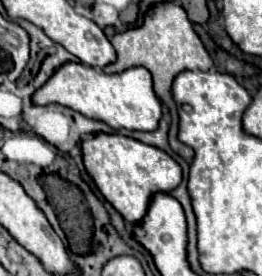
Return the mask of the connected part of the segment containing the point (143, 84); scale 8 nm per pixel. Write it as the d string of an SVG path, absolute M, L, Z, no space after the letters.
M66 62L62 64L42 88L38 88L32 96L34 104L60 104L72 108L88 118L106 122L114 130L154 130L158 126L162 108L160 100L154 96L152 90L152 76L146 68L136 66L128 68L120 74L104 74L100 68L84 66L80 62Z

